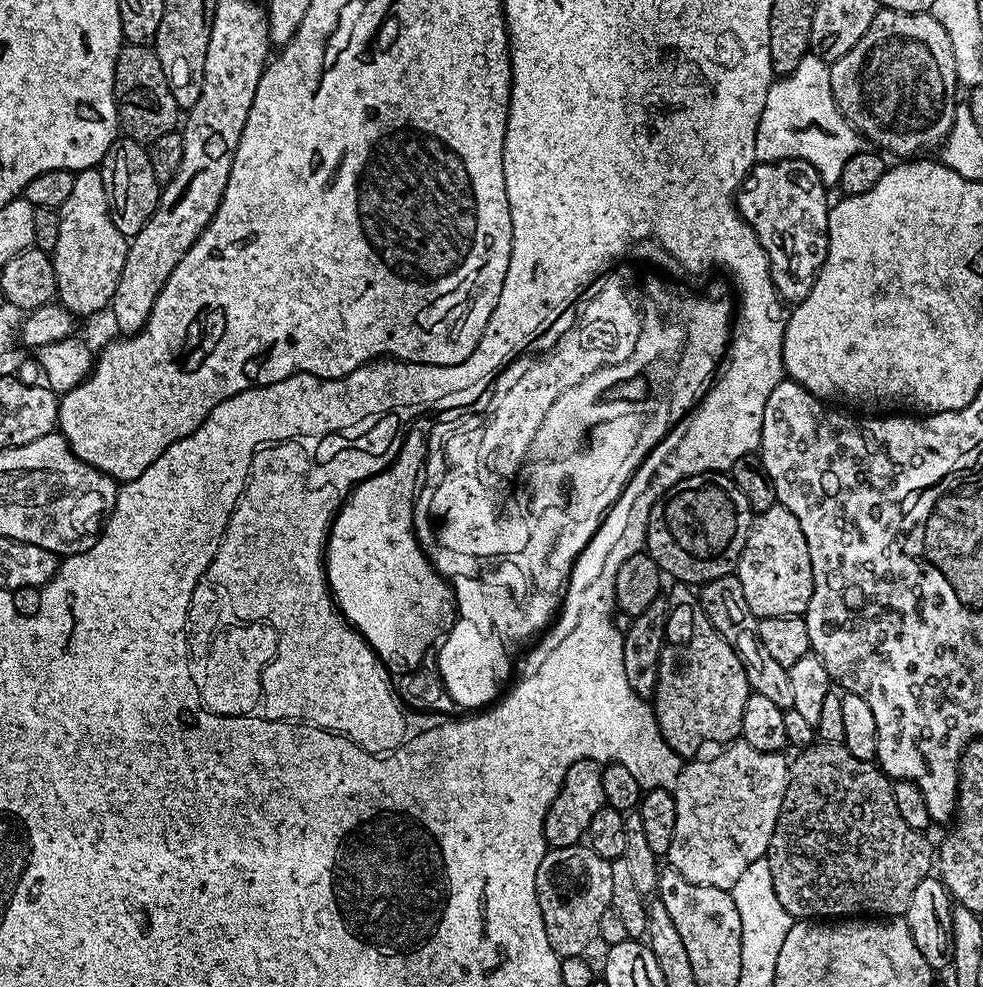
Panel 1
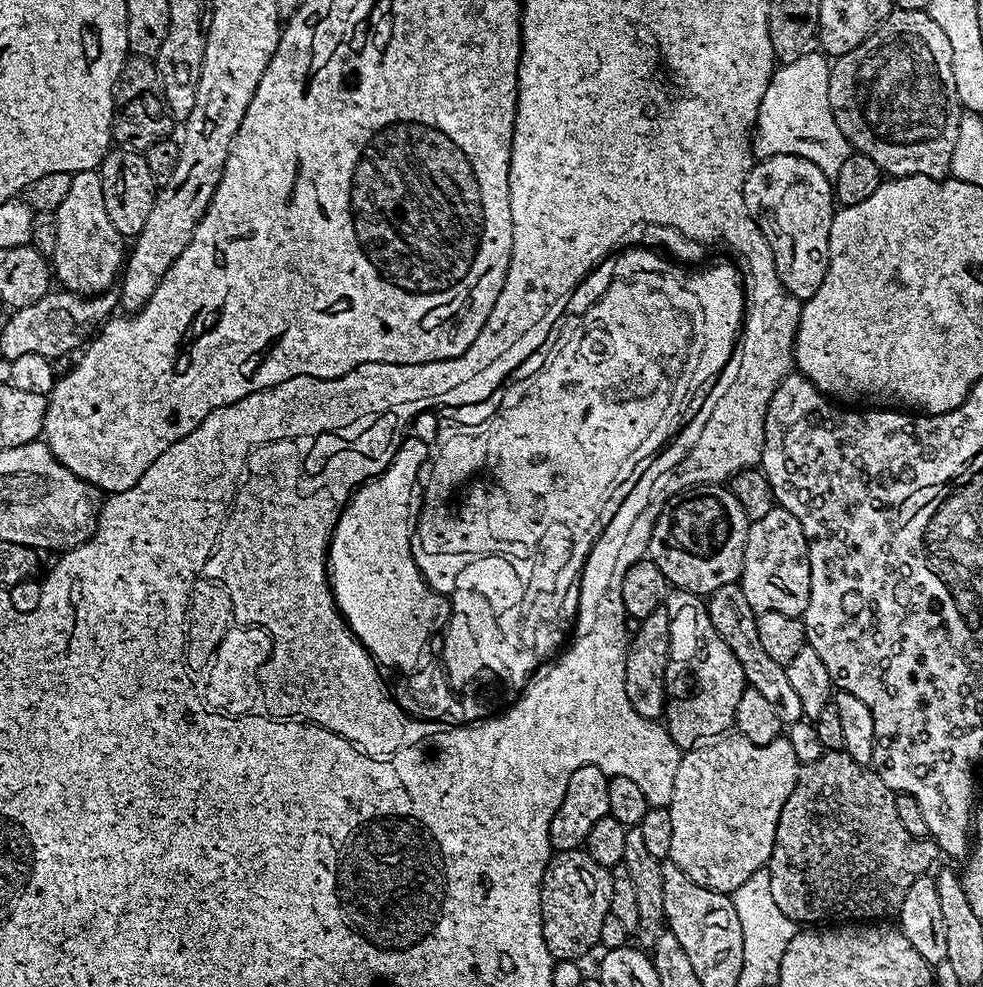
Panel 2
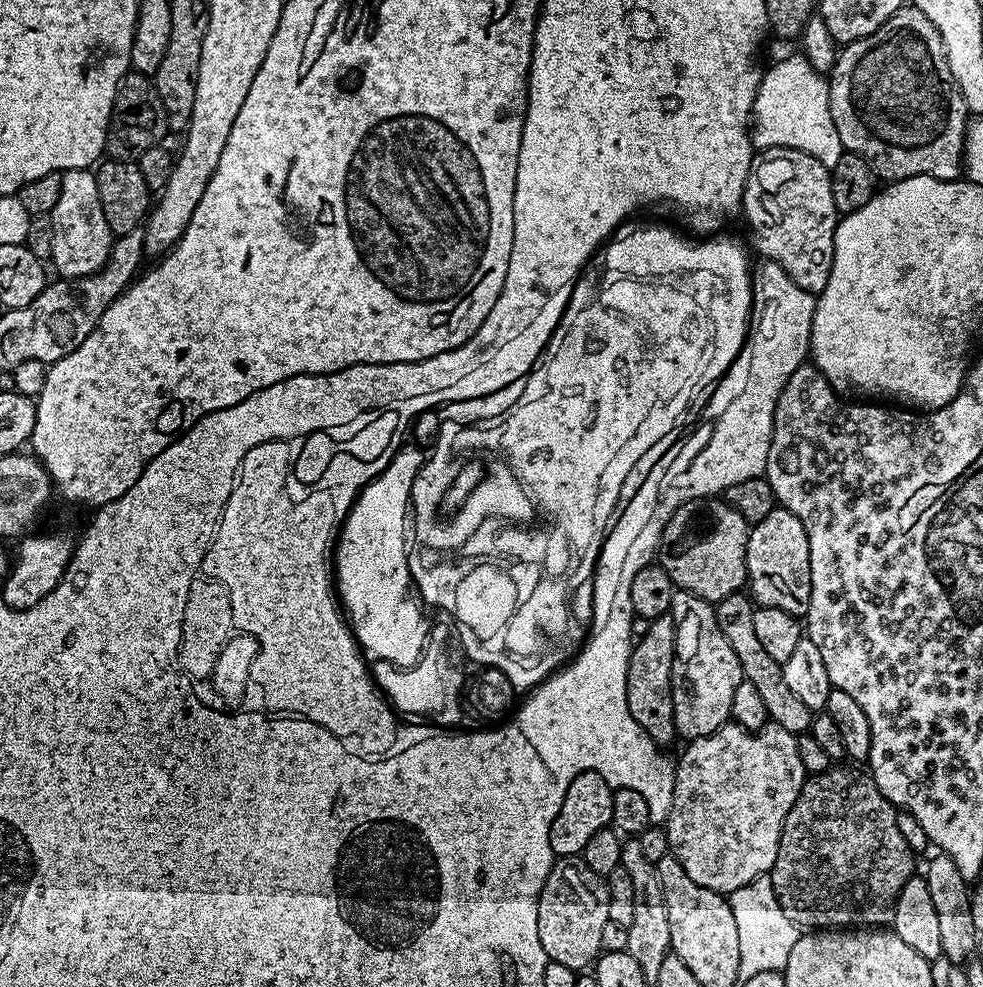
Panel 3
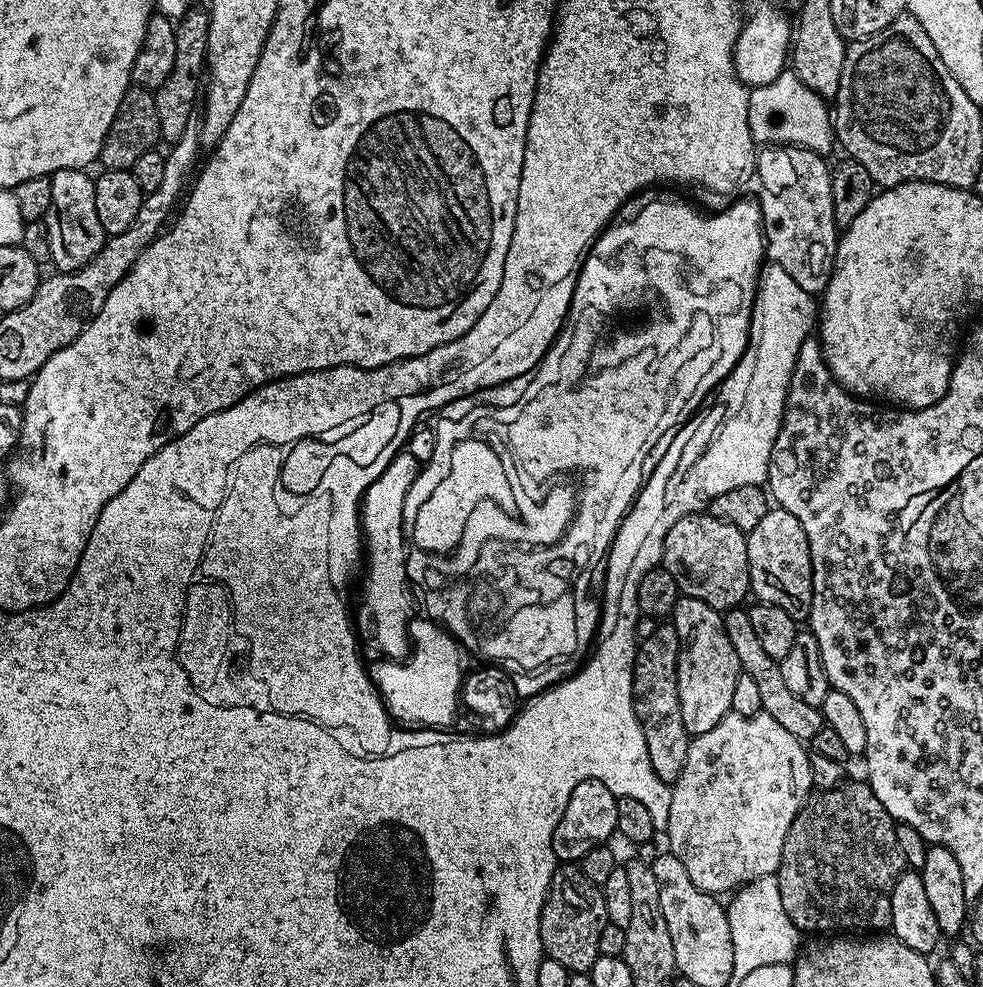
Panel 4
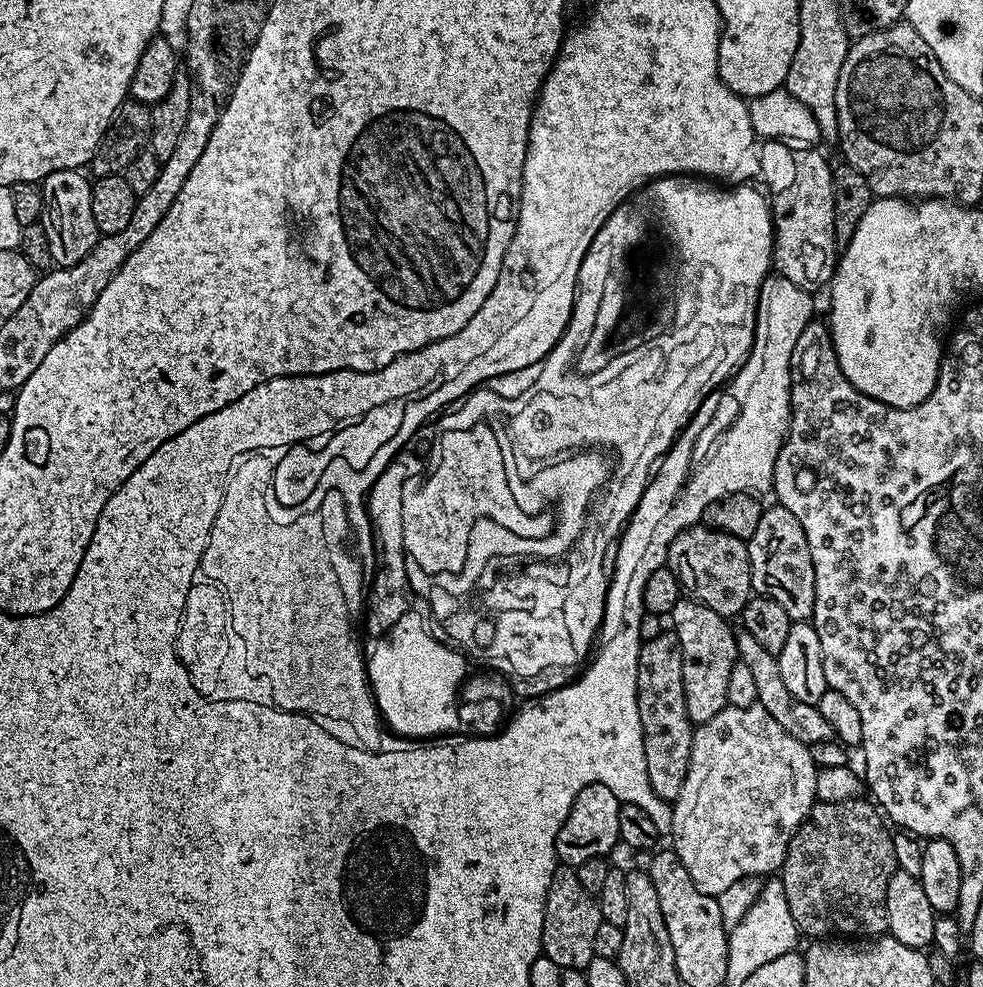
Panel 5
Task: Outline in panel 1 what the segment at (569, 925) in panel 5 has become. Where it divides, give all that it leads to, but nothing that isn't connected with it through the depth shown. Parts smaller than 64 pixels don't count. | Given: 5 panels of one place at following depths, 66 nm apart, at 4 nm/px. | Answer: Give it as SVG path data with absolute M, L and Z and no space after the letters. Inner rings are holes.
M587 843L571 844L565 848L548 848L536 875L538 906L546 926L546 938L557 956L584 956L600 934L602 914L612 907L610 894L612 861L594 854Z

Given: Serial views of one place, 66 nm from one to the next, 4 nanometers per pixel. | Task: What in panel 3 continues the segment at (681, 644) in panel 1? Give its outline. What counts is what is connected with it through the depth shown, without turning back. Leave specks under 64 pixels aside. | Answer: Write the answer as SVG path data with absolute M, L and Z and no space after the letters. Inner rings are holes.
M685 595L683 599L684 605L680 608L680 616L678 615L676 625L676 657L672 667L672 701L674 702L674 722L676 723L677 737L684 739L685 736L685 741L691 742L700 736L710 736L713 732L717 732L723 724L729 723L734 706L734 690L738 690L738 686L745 678L738 654L734 654L734 650L730 650L730 642L726 642L726 634L722 634L722 630L718 626L715 607L706 600L699 600L696 596Z

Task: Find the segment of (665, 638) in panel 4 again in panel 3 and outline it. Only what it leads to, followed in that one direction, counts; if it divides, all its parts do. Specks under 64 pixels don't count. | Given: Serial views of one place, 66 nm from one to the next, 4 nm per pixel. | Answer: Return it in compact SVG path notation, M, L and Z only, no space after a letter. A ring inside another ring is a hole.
M671 615L650 620L650 630L646 636L637 639L632 646L630 662L626 670L626 706L642 730L658 746L677 743L674 722L674 702L672 701L672 667L676 657L676 625Z

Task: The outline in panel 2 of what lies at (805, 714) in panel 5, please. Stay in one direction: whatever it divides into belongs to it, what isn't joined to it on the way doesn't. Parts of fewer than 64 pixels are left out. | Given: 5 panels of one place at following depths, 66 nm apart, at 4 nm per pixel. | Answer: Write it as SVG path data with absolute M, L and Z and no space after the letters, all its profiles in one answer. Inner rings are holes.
M739 583L718 586L706 597L710 622L714 622L714 630L730 646L734 658L744 671L744 678L747 687L758 690L758 694L763 694L770 701L772 709L778 714L781 725L787 726L805 719L802 710L802 702L798 699L798 694L794 691L794 686L790 686L788 669L783 664L774 662L774 658L769 658L766 650L762 650L762 642L758 642L758 630L756 629L756 618L758 613L746 602L746 594L742 594Z

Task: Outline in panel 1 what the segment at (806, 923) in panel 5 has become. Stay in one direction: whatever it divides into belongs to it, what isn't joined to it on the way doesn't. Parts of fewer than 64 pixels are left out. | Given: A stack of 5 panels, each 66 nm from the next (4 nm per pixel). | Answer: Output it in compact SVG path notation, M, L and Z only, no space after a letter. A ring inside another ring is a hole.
M823 742L813 743L811 748L805 748L795 753L794 759L791 761L788 769L788 785L786 786L786 794L782 798L782 806L778 814L778 822L774 826L774 834L770 838L770 846L768 847L768 855L766 857L770 866L770 874L774 878L774 894L778 894L778 902L782 902L782 906L786 906L786 910L794 918L900 918L905 915L910 906L910 898L914 898L914 890L918 890L918 882L922 882L934 868L934 844L927 840L924 832L914 830L910 826L906 826L902 814L898 810L898 802L894 802L894 794L892 793L893 781L880 771L879 767L873 761L863 760L862 758L854 758L854 754L850 754L850 750L846 750L843 744L826 744Z

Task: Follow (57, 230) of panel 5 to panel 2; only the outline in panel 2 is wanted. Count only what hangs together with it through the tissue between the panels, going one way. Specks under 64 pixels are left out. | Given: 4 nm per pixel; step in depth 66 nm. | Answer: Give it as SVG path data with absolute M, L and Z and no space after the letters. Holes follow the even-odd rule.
M99 171L74 172L70 182L70 190L66 193L62 206L56 211L58 222L58 242L54 246L54 254L50 258L50 267L61 289L76 292L79 296L99 296L109 291L117 283L126 259L126 240L110 222L106 214L106 198L102 198L102 182Z

